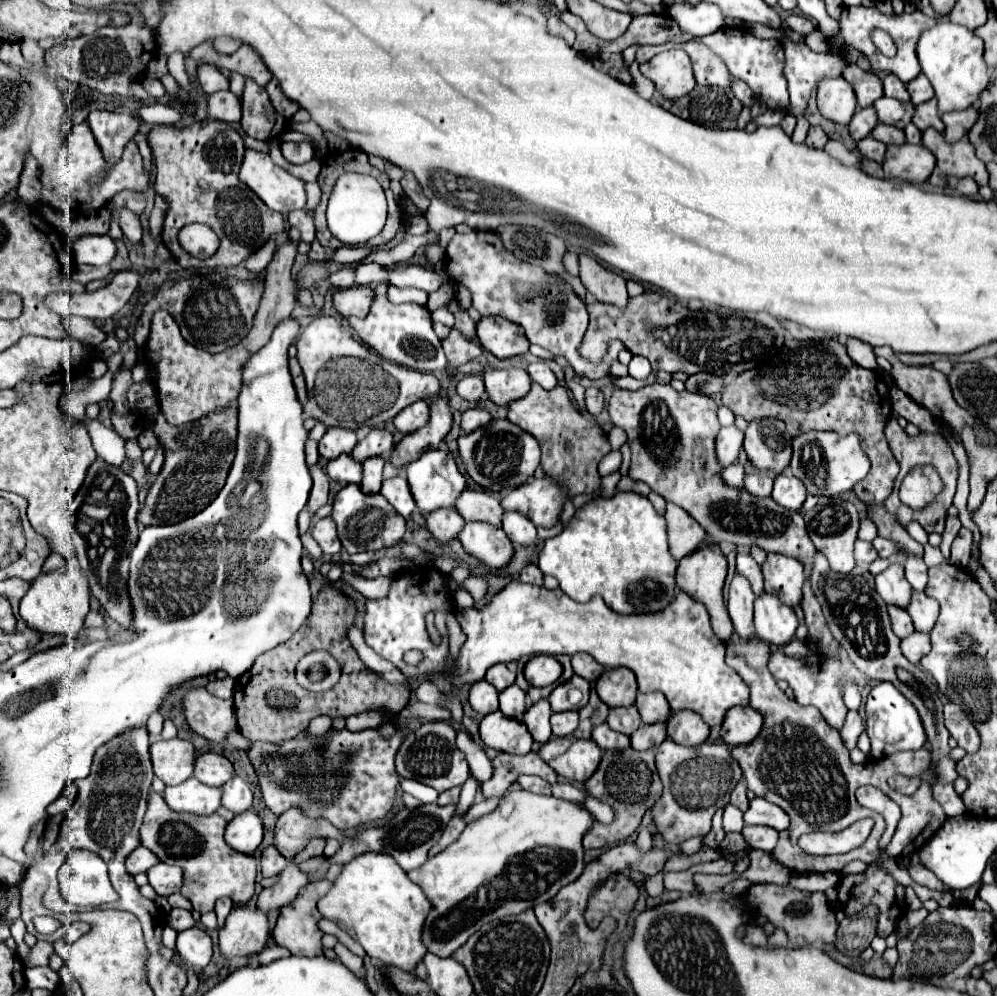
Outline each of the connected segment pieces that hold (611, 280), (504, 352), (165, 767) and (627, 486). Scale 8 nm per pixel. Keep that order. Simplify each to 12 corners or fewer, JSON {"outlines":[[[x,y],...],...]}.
{"outlines":[[[586,253],[580,279],[598,301],[626,307],[626,279]],[[504,317],[476,325],[478,343],[498,359],[528,351],[524,329]],[[184,739],[150,745],[156,777],[178,785],[192,777],[194,745]],[[630,477],[618,481],[618,491],[634,491],[648,495],[646,483],[634,481]]]}

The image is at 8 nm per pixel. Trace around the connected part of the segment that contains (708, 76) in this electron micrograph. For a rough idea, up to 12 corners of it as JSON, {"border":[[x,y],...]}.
{"border":[[698,41],[678,47],[690,55],[698,85],[730,85],[728,69]]}

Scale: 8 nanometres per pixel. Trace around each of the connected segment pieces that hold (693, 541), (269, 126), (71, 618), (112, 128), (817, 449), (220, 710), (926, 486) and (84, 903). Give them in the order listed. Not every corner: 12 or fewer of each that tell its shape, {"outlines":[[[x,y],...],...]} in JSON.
{"outlines":[[[674,503],[666,507],[670,553],[696,551],[706,531]],[[246,79],[242,131],[268,141],[278,115],[266,89]],[[80,569],[42,573],[20,617],[42,635],[74,641],[90,611]],[[92,111],[88,125],[108,163],[138,131],[126,113]],[[856,435],[792,441],[792,475],[812,495],[850,491],[870,471]],[[188,689],[182,707],[190,729],[224,743],[236,729],[234,703]],[[912,467],[900,501],[924,509],[942,491],[934,467]],[[70,851],[62,897],[80,907],[118,899],[104,859]]]}

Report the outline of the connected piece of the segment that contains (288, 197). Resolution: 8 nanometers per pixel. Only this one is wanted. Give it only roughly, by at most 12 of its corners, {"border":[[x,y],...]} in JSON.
{"border":[[246,149],[240,181],[272,211],[304,209],[304,183]]}

